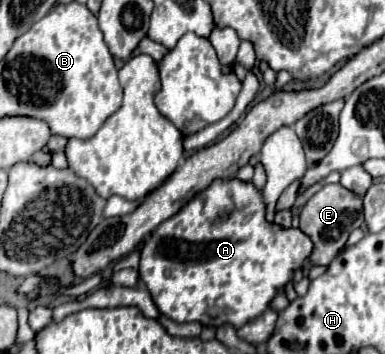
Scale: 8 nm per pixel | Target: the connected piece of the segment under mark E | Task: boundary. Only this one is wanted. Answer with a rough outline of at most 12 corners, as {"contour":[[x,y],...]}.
{"contour":[[324,185],[300,209],[310,267],[328,265],[362,227],[362,197]]}

